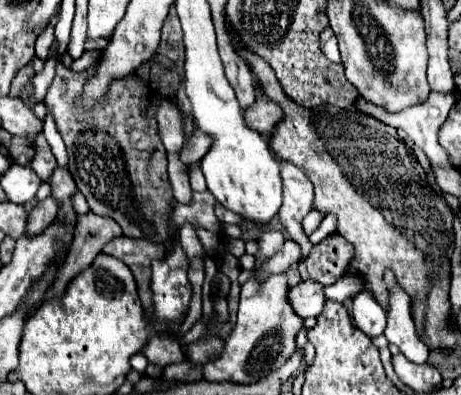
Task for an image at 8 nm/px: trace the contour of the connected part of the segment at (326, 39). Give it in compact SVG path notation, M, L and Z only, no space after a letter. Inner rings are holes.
M324 28L324 32L320 34L320 50L324 52L324 56L332 62L340 62L340 52L338 52L338 40L332 32L332 28Z

